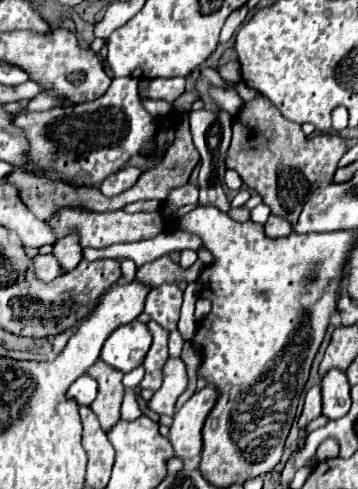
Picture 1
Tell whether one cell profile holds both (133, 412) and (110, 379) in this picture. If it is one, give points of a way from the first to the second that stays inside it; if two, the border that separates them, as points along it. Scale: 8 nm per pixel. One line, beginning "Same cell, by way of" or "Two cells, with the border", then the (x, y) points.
Two cells, with the border (121, 419), (121, 407), (125, 396), (125, 387)

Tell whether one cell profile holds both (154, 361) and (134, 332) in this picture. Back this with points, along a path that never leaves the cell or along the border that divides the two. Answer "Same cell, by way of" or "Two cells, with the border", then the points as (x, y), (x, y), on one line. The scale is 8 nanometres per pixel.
Two cells, with the border (142, 365), (144, 358), (146, 357), (146, 354), (148, 353), (150, 346), (152, 345), (152, 337), (145, 323)

